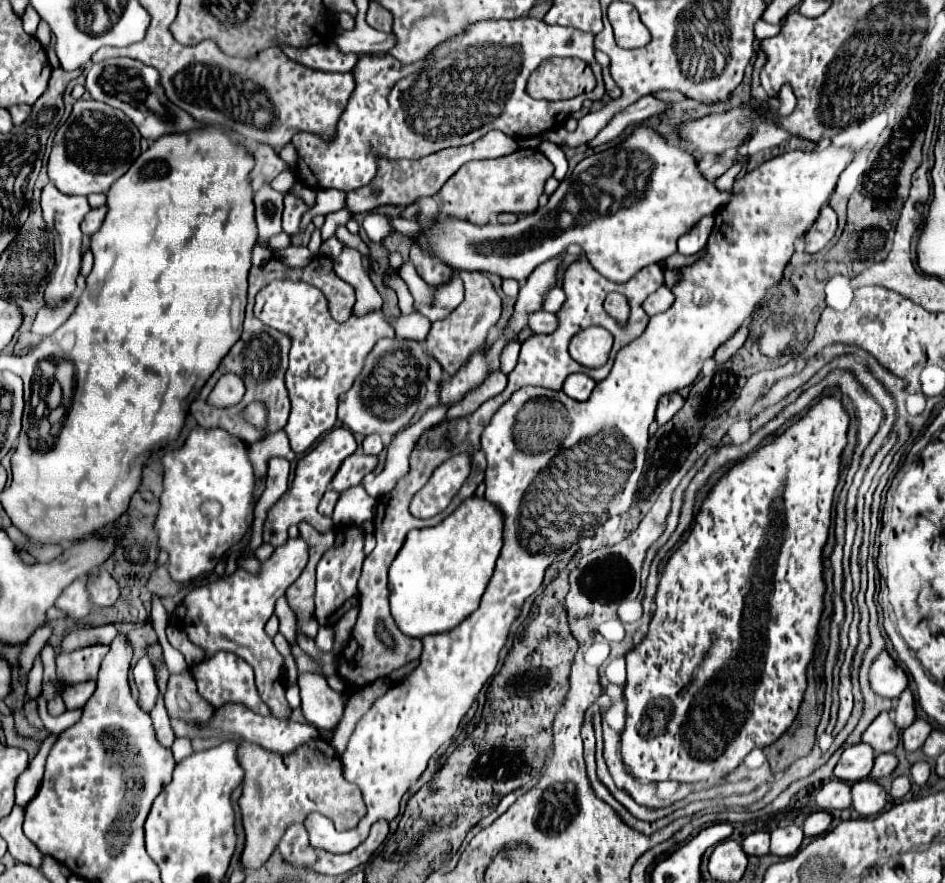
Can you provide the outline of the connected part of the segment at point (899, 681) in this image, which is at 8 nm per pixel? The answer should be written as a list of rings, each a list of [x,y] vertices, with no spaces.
[[[882,651],[870,665],[870,687],[876,695],[886,699],[898,699],[898,695],[908,687],[906,673],[894,663],[888,651]]]

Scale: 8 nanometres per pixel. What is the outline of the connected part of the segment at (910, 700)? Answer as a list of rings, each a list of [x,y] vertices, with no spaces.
[[[906,689],[900,699],[898,699],[898,705],[894,709],[894,723],[898,729],[906,729],[908,725],[912,725],[912,721],[916,719],[914,715],[914,697],[910,693],[910,689]]]

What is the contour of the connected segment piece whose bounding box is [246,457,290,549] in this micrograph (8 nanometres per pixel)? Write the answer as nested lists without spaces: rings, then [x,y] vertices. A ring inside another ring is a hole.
[[[272,457],[268,463],[266,489],[254,507],[254,525],[252,525],[252,541],[246,549],[256,549],[262,545],[262,527],[268,515],[268,509],[286,493],[288,489],[288,473],[290,463],[284,457]]]

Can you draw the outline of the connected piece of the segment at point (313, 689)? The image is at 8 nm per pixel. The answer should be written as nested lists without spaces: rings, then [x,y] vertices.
[[[300,673],[298,687],[302,697],[302,713],[308,723],[318,729],[334,731],[344,715],[350,693],[336,693],[322,675]]]

